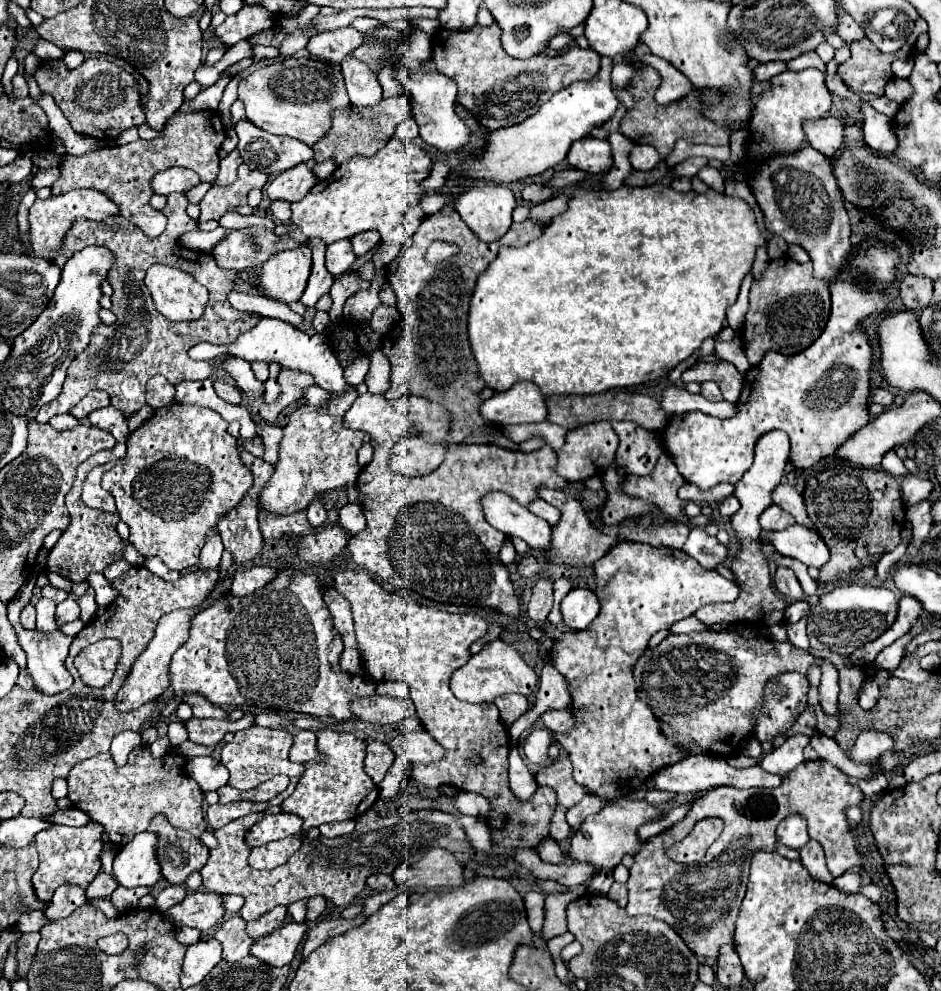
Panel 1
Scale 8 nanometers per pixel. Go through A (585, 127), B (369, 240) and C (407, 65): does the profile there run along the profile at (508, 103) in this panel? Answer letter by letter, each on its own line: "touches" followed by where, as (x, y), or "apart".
A: touches (550, 97)
B: apart
C: touches (453, 81)

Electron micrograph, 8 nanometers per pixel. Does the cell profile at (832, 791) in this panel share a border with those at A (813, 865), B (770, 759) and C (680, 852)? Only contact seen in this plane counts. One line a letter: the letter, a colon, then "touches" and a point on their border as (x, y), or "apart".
A: touches (823, 855)
B: touches (793, 770)
C: touches (687, 835)

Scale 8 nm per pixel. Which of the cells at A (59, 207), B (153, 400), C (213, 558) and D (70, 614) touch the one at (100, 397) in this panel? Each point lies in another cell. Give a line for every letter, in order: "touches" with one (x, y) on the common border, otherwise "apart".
A: apart
B: apart
C: apart
D: apart

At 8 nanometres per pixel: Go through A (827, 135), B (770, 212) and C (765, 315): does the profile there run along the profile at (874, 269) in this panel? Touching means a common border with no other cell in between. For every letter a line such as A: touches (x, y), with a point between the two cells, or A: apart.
A: apart
B: touches (842, 264)
C: touches (806, 347)

